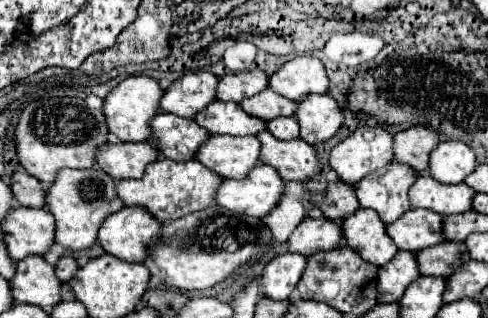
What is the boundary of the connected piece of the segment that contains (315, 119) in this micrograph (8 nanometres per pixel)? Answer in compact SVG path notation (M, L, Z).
M309 94L297 102L293 116L301 126L299 138L309 144L329 140L343 124L343 112L329 94Z

